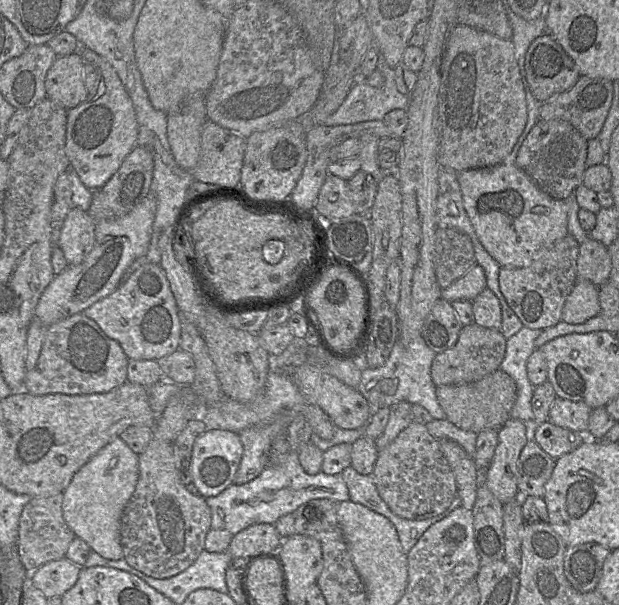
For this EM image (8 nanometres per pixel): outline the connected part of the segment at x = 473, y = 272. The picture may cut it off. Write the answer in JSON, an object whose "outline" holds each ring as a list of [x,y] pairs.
{"outline":[[[475,264],[449,287],[441,289],[441,299],[450,303],[460,300],[473,301],[485,288],[487,288],[485,272],[480,265]]]}

